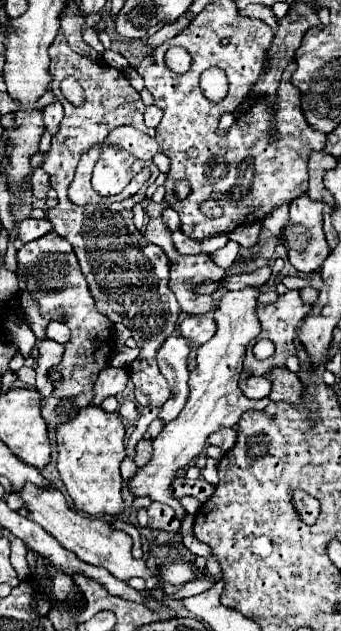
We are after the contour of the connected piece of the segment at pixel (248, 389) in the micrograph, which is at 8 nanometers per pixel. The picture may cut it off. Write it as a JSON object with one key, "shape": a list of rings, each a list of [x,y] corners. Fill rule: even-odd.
{"shape":[[[251,375],[251,377],[247,377],[247,379],[243,379],[243,381],[239,383],[239,389],[241,389],[243,395],[249,397],[249,399],[263,399],[263,397],[267,397],[269,391],[271,391],[271,383],[269,383],[265,377],[255,377],[255,375]]]}

